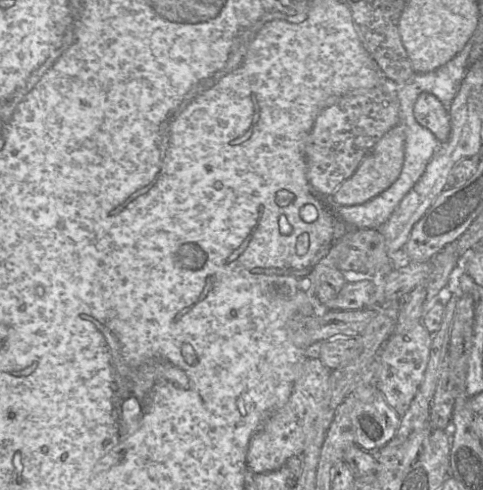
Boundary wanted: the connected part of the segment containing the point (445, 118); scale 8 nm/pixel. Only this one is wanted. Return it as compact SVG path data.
M422 92L415 101L413 111L418 123L429 129L439 143L449 138L451 125L448 110L436 96Z

